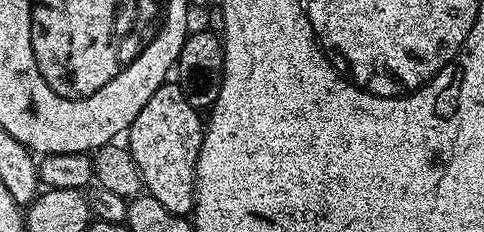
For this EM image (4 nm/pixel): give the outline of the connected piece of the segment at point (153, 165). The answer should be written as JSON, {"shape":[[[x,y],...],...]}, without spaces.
{"shape":[[[167,80],[152,92],[152,100],[140,108],[140,116],[132,120],[128,131],[128,147],[139,168],[145,193],[160,200],[173,214],[190,216],[194,212],[196,160],[200,156],[204,129],[203,119],[198,118],[201,118],[199,111],[184,100],[184,92],[177,81]]]}

